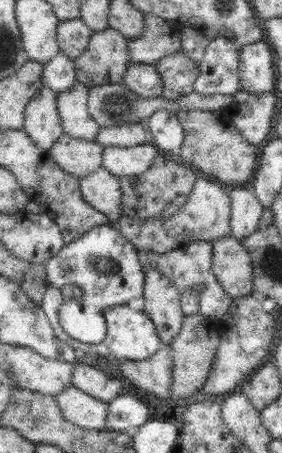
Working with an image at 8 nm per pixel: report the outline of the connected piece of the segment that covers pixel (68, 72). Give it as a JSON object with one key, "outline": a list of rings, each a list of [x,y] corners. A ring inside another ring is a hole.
{"outline":[[[59,53],[44,63],[42,86],[53,91],[65,91],[76,82],[74,60],[65,53]]]}

